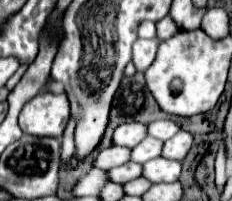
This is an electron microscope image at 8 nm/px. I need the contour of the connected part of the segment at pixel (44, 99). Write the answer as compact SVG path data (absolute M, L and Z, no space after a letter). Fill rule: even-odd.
M38 93L20 111L20 129L34 137L62 137L70 117L66 93Z

